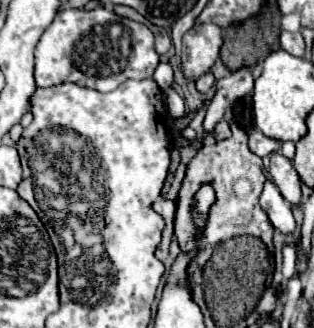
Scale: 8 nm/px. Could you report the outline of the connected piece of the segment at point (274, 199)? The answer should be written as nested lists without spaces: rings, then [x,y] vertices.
[[[270,179],[264,183],[264,191],[260,195],[260,207],[266,211],[274,229],[278,229],[282,233],[292,233],[296,229],[296,223],[294,223],[294,217],[290,211],[290,203],[282,197],[278,187]]]

